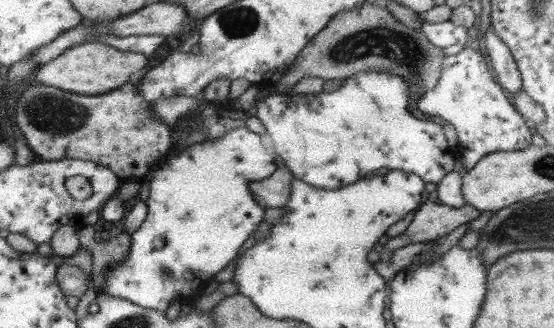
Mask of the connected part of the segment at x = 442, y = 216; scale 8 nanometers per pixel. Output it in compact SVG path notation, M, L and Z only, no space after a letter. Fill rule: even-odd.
M426 201L416 210L414 220L400 235L385 243L388 250L395 251L401 246L416 242L430 243L444 237L462 224L479 218L482 212L466 203L461 208L452 208L440 203Z

